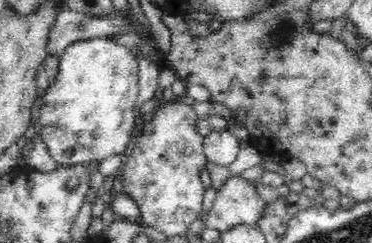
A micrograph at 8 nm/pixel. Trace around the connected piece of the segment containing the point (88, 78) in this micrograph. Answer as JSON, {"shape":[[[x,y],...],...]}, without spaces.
{"shape":[[[108,36],[98,37],[88,40],[80,40],[80,42],[74,42],[70,48],[66,50],[66,53],[59,58],[59,67],[53,81],[44,89],[44,96],[42,97],[42,104],[40,108],[40,124],[41,133],[40,136],[43,141],[48,145],[50,154],[59,162],[61,166],[74,166],[77,164],[87,164],[90,162],[100,163],[102,160],[108,160],[108,158],[114,158],[114,156],[120,156],[124,161],[129,156],[128,148],[132,144],[132,140],[139,134],[139,115],[137,113],[139,106],[139,64],[136,57],[132,55],[131,48],[117,44]]]}

